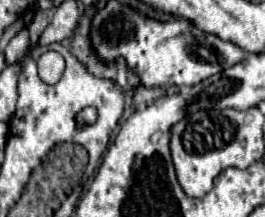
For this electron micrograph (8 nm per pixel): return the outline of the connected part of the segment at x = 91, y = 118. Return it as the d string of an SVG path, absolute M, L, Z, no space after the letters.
M91 106L89 108L83 108L79 112L79 120L77 120L77 128L83 128L83 126L89 126L97 120L97 110L93 110Z

